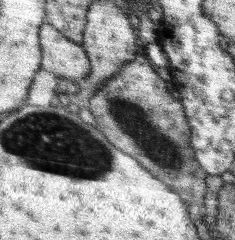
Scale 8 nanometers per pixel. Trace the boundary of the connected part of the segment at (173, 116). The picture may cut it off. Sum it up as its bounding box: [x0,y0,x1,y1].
[89,53,208,222]

